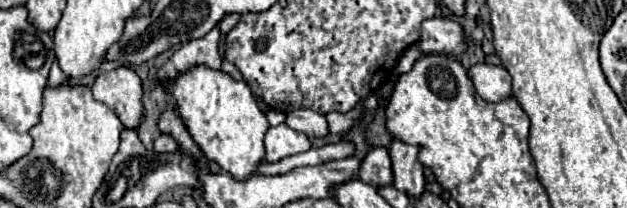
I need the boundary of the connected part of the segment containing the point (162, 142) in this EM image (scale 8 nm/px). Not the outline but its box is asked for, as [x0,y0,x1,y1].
[155,134,177,154]

